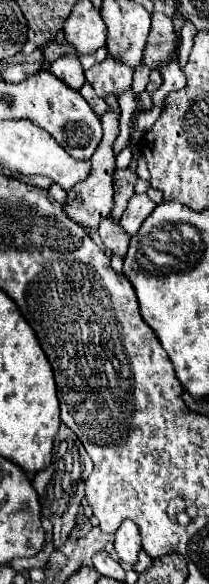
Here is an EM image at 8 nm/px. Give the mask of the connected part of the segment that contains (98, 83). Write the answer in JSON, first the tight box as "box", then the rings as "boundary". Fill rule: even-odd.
{"box":[86,58,133,100],"boundary":[[[106,58],[104,62],[86,70],[86,80],[92,84],[98,98],[106,100],[108,96],[120,98],[124,90],[132,86],[133,74],[130,66],[114,62],[112,58]]]}

